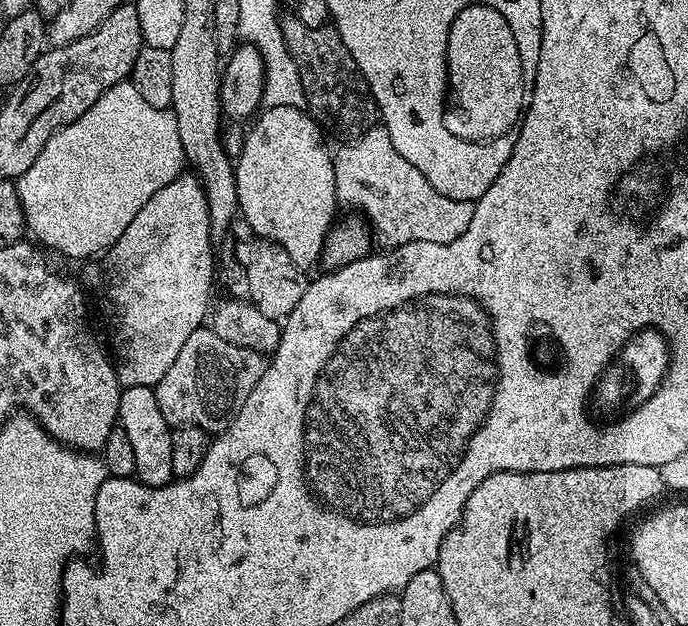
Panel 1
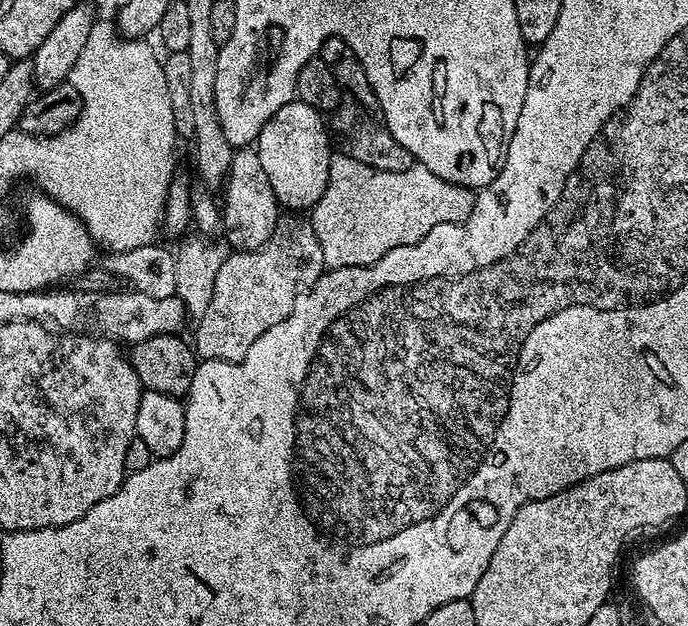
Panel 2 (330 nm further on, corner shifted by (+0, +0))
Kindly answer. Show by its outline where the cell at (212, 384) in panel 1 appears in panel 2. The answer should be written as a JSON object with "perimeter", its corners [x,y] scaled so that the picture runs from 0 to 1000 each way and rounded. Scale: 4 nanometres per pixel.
{"perimeter":[[[436,342],[408,343],[398,361],[394,380],[379,396],[362,403],[339,401],[318,427],[310,476],[305,478],[298,500],[283,513],[282,561],[286,570],[291,575],[333,578],[350,575],[358,559],[363,559],[363,553],[369,553],[369,546],[375,546],[375,540],[387,527],[392,527],[392,521],[404,521],[404,514],[419,506],[422,495],[427,495],[427,482],[433,482],[440,466],[449,466],[472,433],[468,393],[462,393],[462,374],[456,374],[452,350]]]}

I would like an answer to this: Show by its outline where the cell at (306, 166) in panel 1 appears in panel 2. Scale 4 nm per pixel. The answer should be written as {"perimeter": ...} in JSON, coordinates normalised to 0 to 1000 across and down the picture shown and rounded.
{"perimeter":[[[426,157],[392,188],[392,195],[387,195],[387,201],[381,201],[369,235],[381,252],[387,291],[392,291],[392,304],[398,304],[398,316],[408,334],[436,342],[459,331],[474,304],[485,248],[478,200],[461,173]]]}

